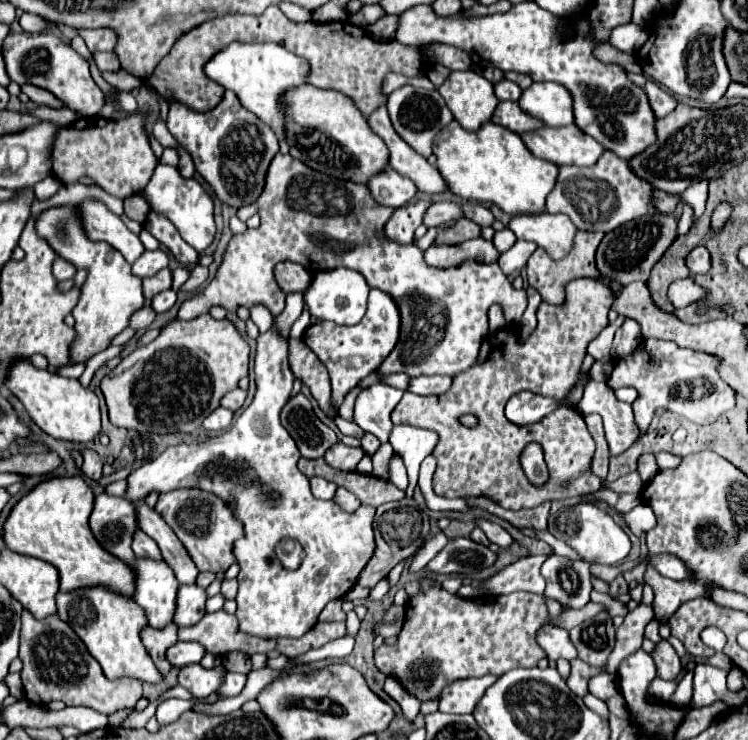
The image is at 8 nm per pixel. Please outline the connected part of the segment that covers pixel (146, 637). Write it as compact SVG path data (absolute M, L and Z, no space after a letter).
M167 624L161 630L145 626L141 630L141 642L147 648L155 668L161 674L167 674L171 670L171 664L165 660L165 648L169 648L169 646L173 646L177 642L177 626L175 624Z

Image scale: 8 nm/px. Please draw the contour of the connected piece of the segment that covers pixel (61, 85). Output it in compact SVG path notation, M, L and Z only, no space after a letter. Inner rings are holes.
M11 32L3 42L3 58L7 64L7 74L13 82L33 84L43 90L49 90L65 106L69 106L85 116L95 116L101 110L103 92L91 78L89 62L85 58L81 58L59 36L49 34L49 32L43 32L43 34Z

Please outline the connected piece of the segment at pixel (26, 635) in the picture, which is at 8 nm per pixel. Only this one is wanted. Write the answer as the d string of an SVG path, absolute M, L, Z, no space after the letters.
M23 610L21 622L23 622L19 650L19 658L23 662L21 680L25 698L29 702L41 706L49 704L51 700L61 700L67 706L87 706L107 716L121 708L133 708L137 700L143 696L141 680L135 678L107 680L101 666L87 652L79 636L57 614L51 614L45 620L37 620L33 618L31 612Z

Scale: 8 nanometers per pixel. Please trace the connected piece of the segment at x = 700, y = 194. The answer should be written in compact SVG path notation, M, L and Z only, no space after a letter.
M699 180L699 182L693 182L683 194L681 198L685 198L693 210L695 210L695 216L693 220L697 220L697 216L701 216L701 212L705 210L705 202L707 202L707 180Z

